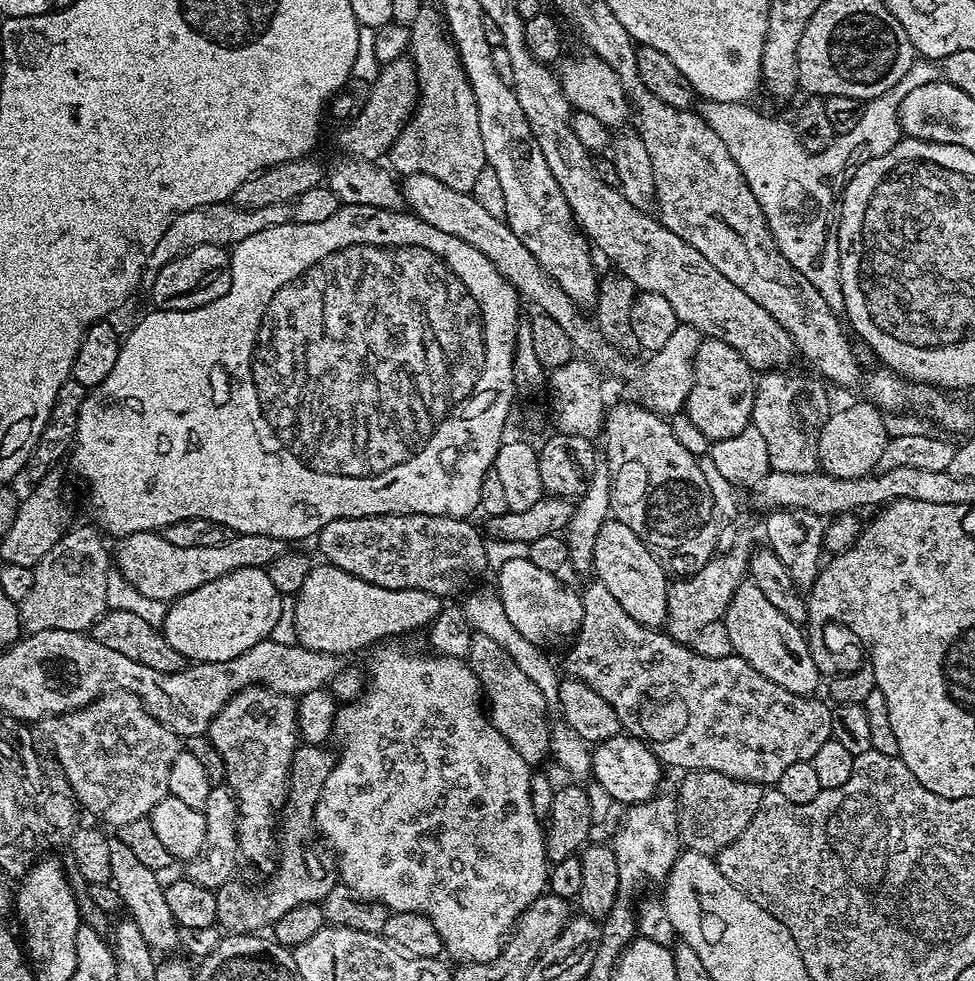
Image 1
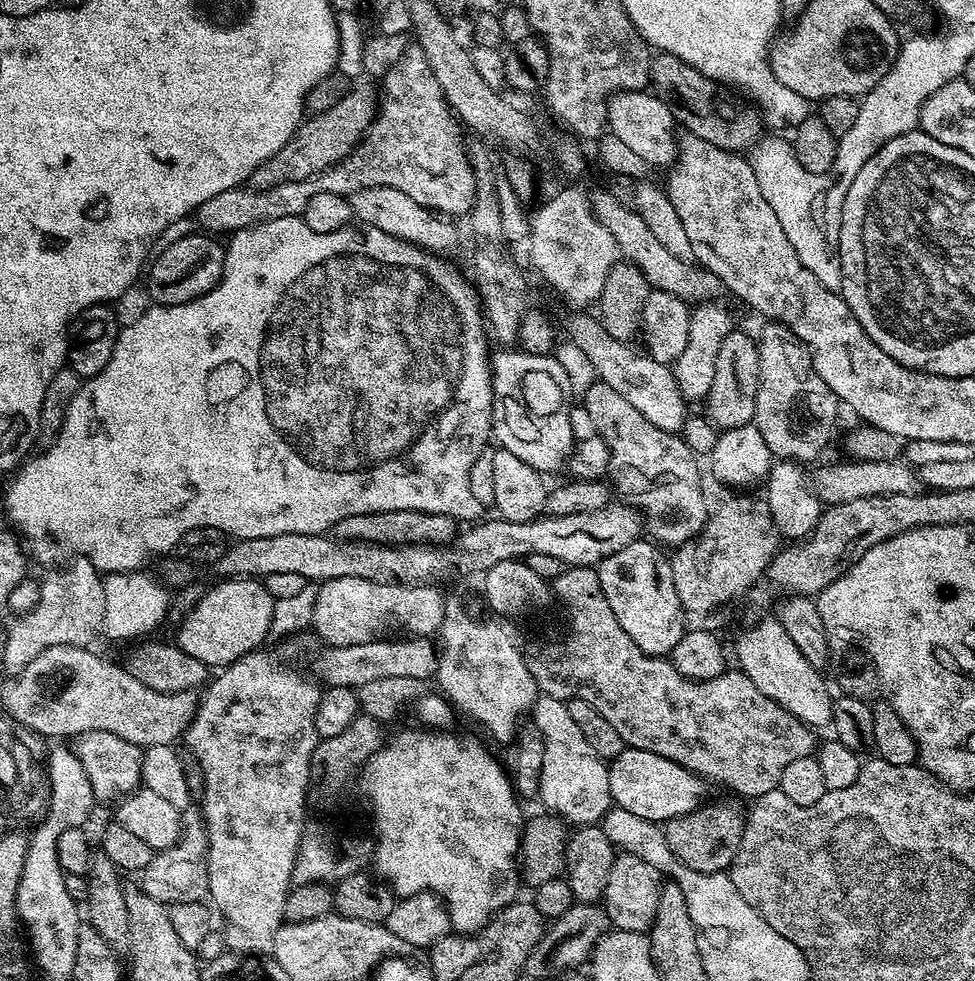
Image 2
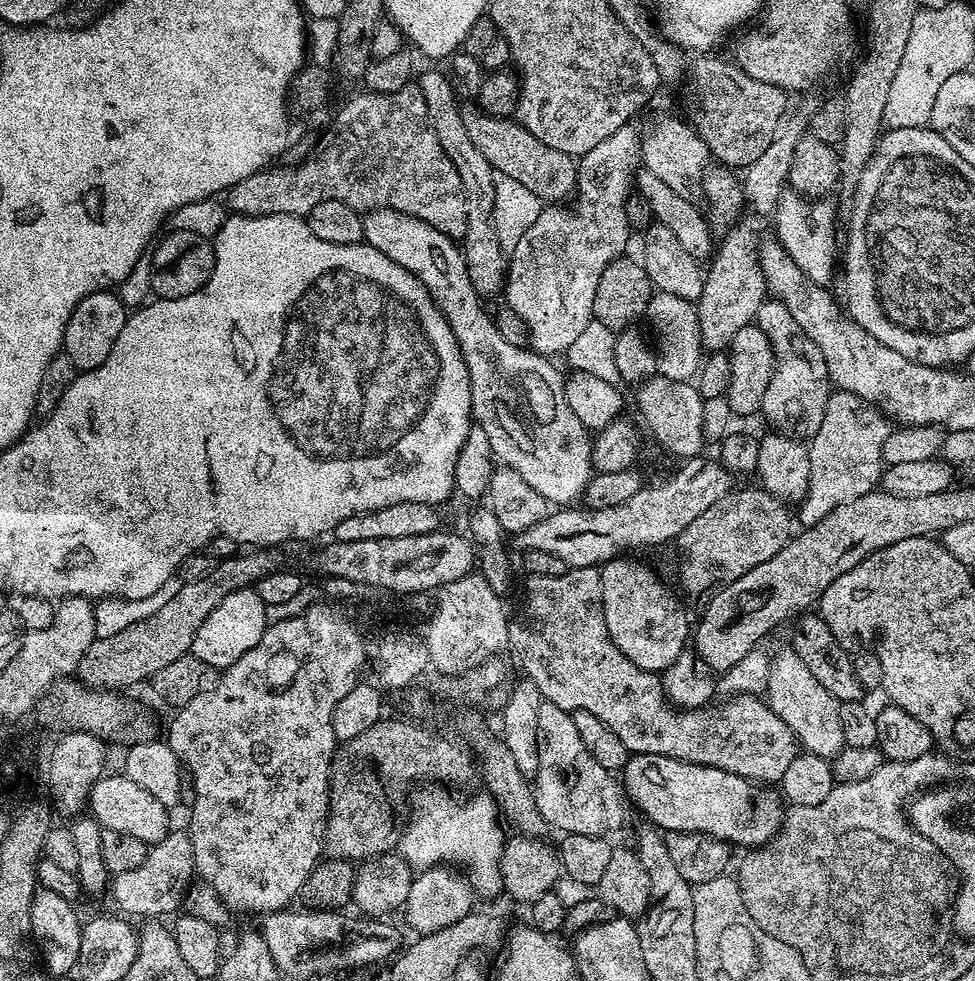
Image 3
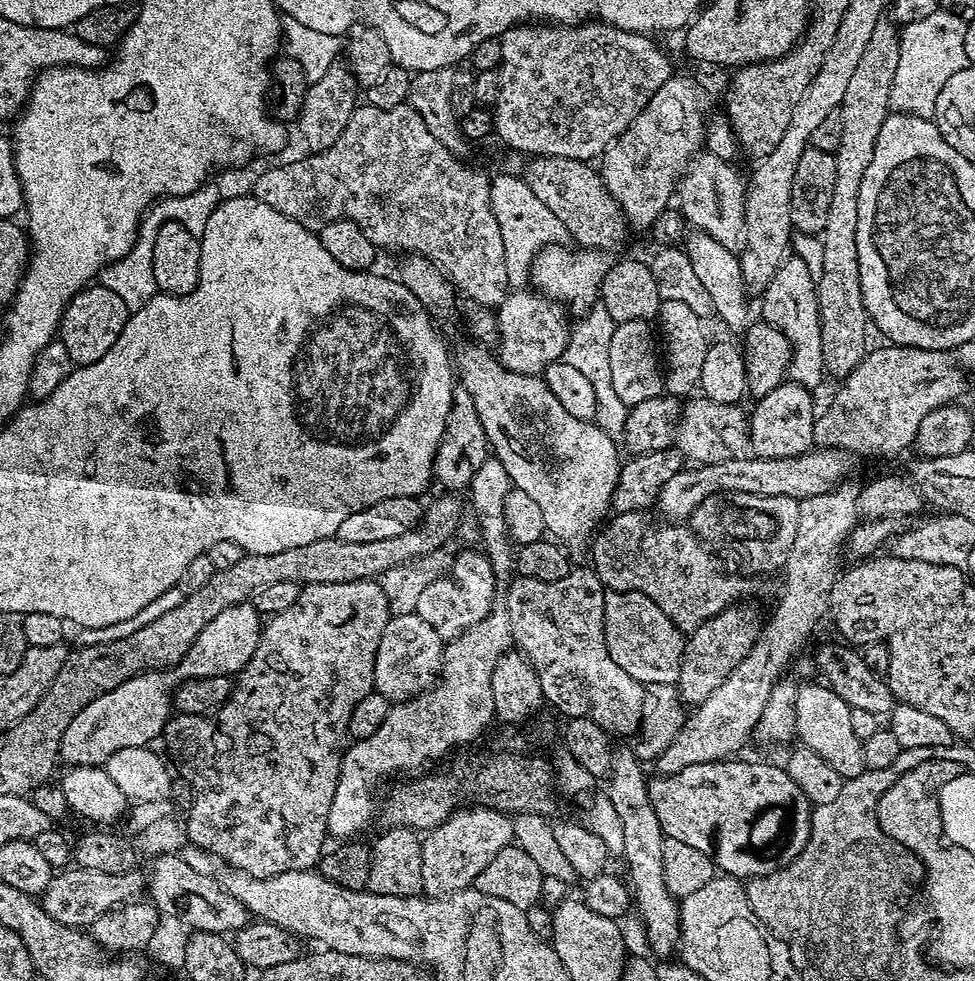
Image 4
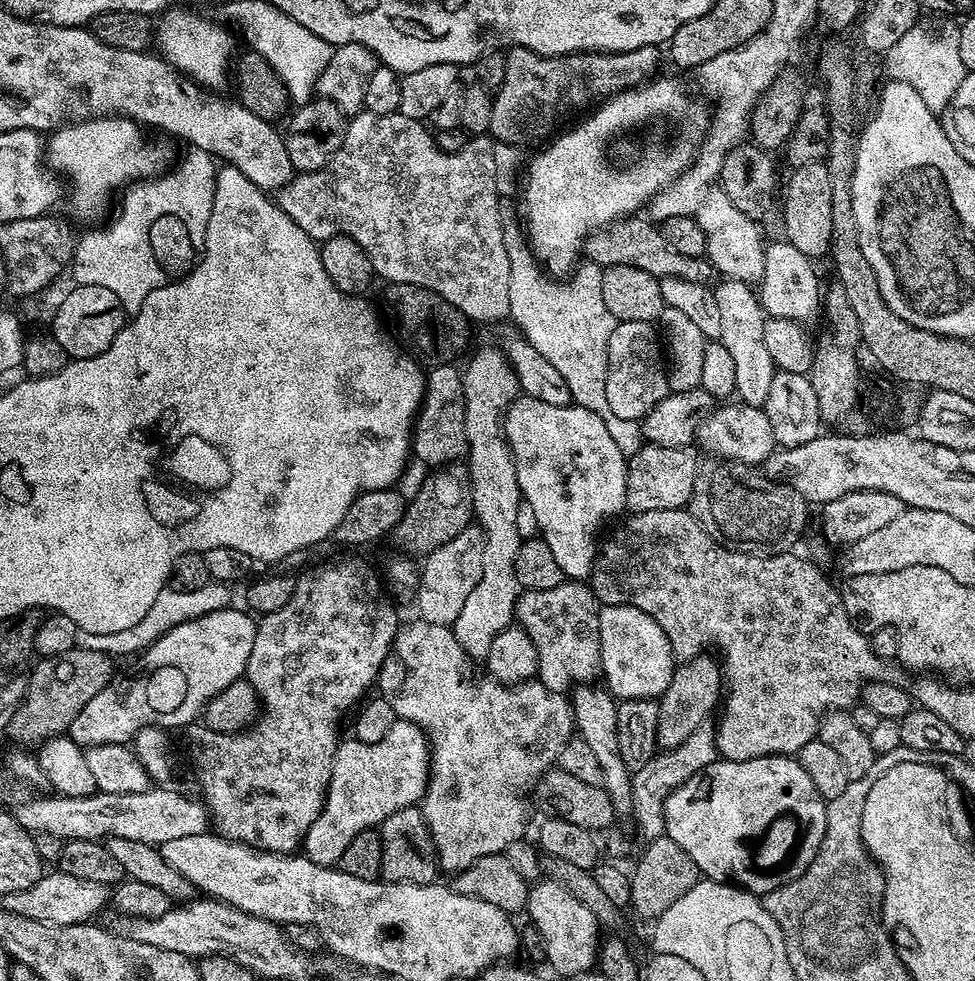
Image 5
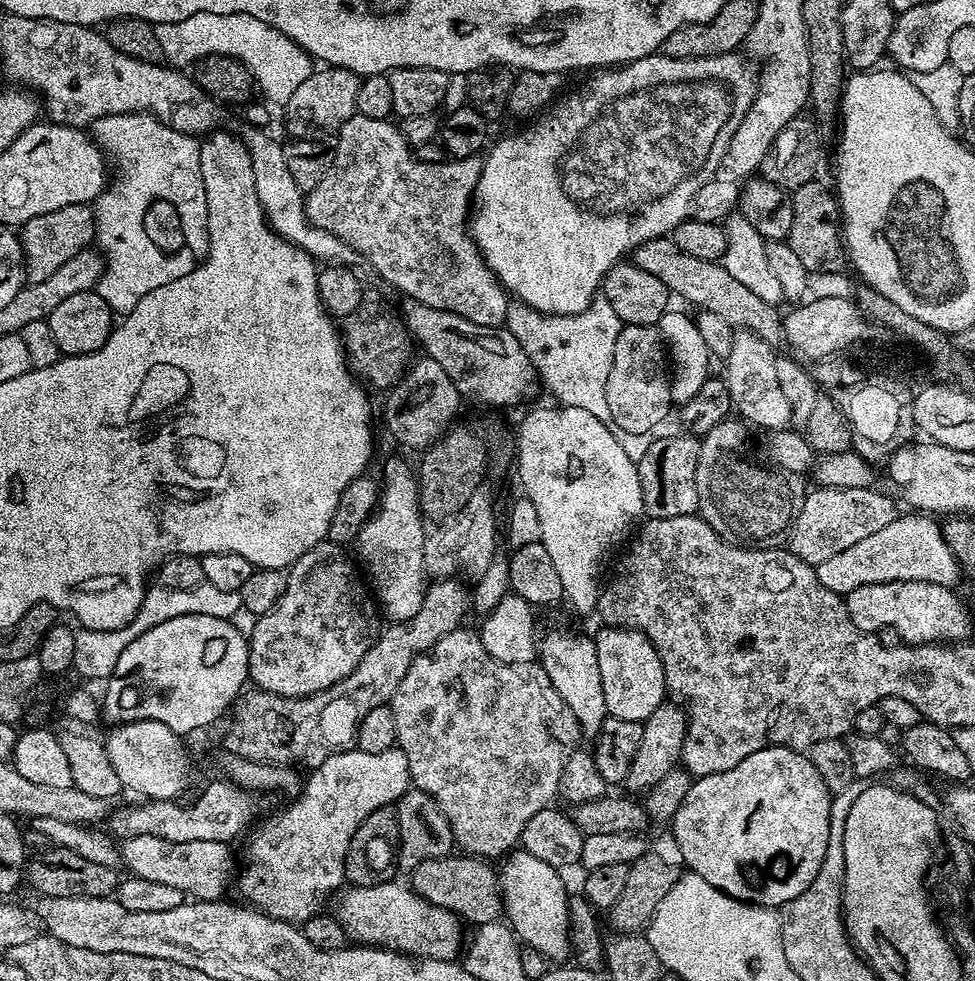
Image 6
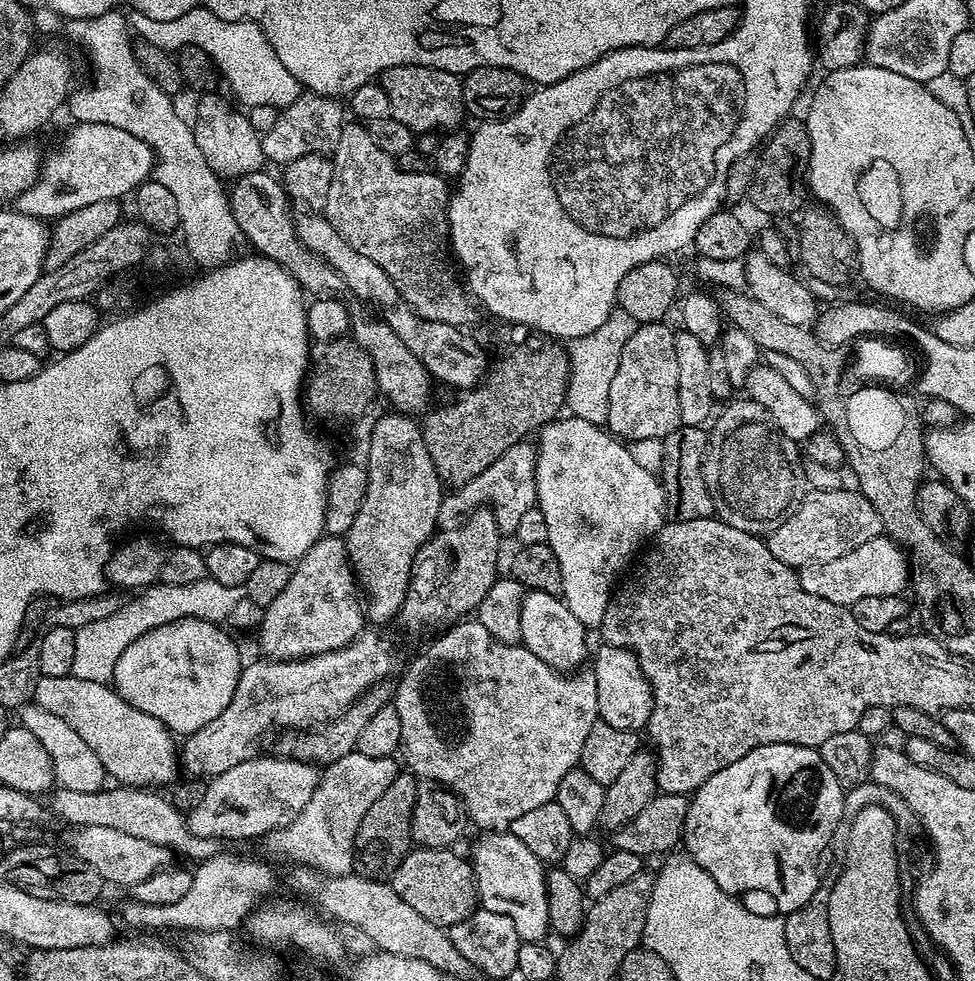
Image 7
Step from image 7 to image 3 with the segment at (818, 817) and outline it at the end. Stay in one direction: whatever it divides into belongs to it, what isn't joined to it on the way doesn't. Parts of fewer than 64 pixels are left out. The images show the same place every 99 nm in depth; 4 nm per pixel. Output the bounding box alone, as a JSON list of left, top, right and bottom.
[622,754,786,850]

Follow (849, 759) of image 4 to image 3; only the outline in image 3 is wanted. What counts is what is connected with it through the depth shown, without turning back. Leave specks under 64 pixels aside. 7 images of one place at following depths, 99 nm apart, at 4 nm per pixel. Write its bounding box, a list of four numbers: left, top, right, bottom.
[766,650,845,762]

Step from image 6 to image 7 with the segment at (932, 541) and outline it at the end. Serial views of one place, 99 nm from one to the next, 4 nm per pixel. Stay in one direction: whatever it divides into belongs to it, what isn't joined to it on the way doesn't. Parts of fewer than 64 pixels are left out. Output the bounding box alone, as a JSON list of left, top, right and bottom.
[798,534,910,606]

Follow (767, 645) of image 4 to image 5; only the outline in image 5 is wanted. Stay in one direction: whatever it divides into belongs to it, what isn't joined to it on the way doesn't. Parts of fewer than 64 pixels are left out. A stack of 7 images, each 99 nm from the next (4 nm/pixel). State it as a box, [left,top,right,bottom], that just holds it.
[631,726,718,841]

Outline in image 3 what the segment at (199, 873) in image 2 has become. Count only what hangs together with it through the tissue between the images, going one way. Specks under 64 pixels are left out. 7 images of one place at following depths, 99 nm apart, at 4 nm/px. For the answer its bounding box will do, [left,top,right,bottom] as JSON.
[110,829,194,918]

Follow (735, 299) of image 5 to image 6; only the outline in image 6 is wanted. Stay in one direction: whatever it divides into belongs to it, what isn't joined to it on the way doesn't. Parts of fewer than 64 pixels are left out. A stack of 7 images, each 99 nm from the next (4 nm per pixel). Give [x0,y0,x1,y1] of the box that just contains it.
[722,331,792,433]

